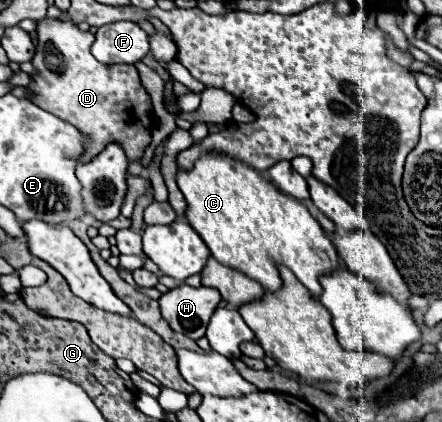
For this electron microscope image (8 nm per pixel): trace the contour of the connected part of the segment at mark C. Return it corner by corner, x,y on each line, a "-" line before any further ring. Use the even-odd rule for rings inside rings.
206,154
196,160
192,170
178,172
176,182
188,202
186,220
202,236
212,256
220,264
256,280
266,292
282,288
278,266
286,266
308,288
312,298
320,298
320,278
342,268
334,244
308,208
276,190
254,168
228,156

